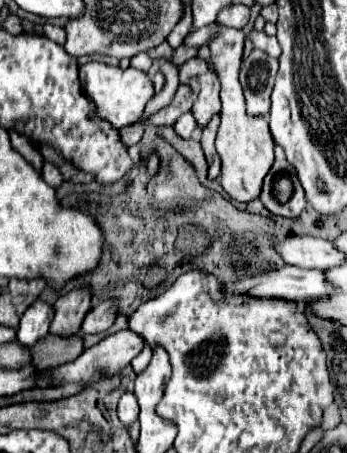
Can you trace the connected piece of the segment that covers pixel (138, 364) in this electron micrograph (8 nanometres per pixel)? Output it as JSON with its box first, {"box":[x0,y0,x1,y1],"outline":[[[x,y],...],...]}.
{"box":[132,340,152,374],"outline":[[[144,340],[142,354],[140,354],[140,356],[136,356],[136,358],[132,360],[132,368],[134,368],[134,372],[136,372],[136,374],[140,374],[140,372],[142,372],[142,370],[148,366],[150,356],[152,356],[152,350],[150,346],[148,346],[148,343]]]}

